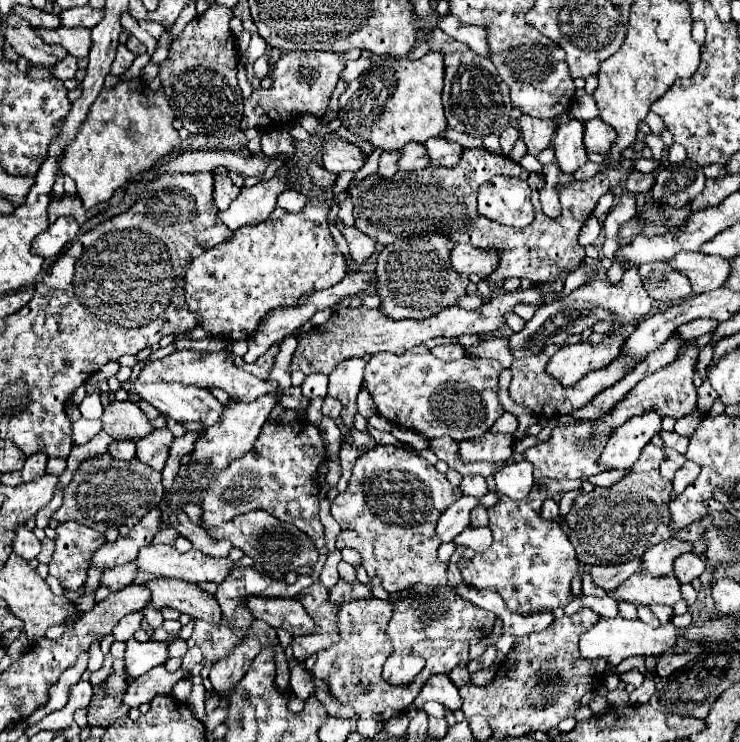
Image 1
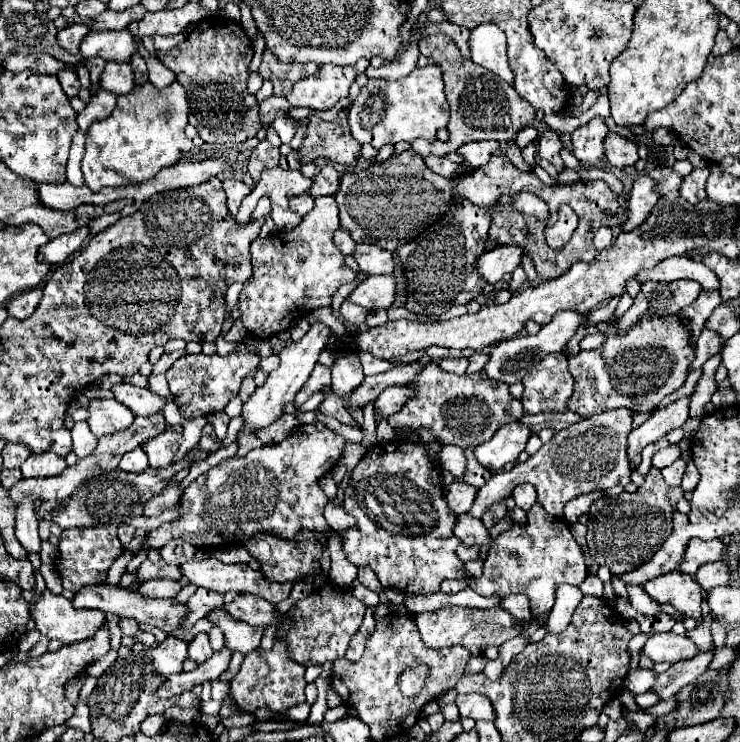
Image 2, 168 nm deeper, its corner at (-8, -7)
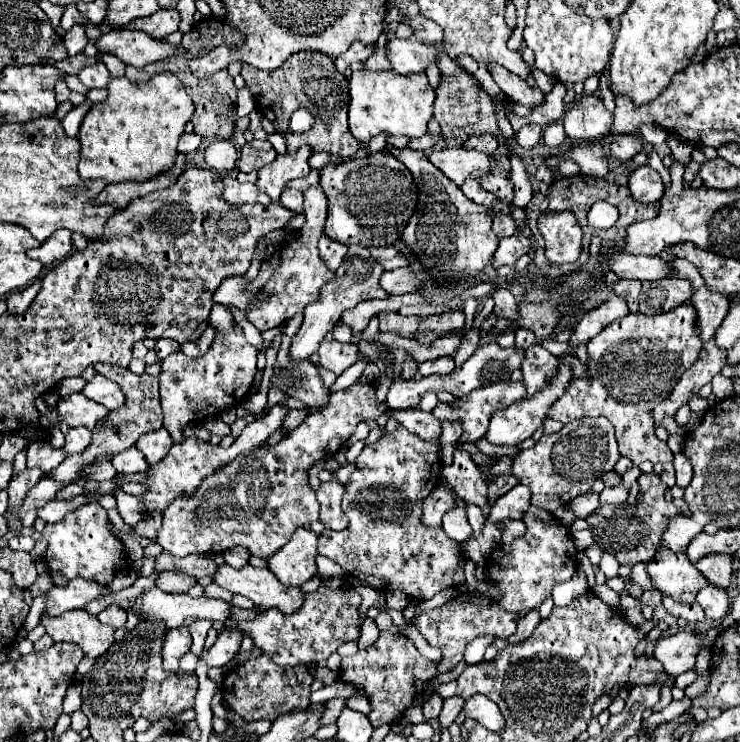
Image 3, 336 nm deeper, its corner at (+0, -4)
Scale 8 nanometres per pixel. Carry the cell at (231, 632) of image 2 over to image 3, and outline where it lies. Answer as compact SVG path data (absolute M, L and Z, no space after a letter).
M330 579L324 581L318 591L306 593L304 603L298 611L286 615L280 609L272 607L262 611L254 621L236 621L226 619L224 629L238 629L244 637L250 637L262 653L274 659L280 667L288 665L306 665L306 663L320 663L326 661L336 649L352 639L358 639L360 625L358 625L358 609L362 597L346 579Z

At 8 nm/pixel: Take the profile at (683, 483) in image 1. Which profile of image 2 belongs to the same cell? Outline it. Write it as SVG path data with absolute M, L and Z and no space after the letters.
M688 460L688 464L686 464L686 472L684 472L684 476L682 476L682 488L684 488L684 492L692 492L692 490L696 488L698 480L700 480L700 476L698 476L698 468L694 466L692 460Z

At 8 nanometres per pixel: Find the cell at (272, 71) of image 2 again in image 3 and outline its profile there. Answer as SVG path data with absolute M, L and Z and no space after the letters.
M302 53L302 55L292 55L288 61L282 63L282 67L274 71L262 71L252 65L242 65L242 77L256 97L260 113L270 119L276 129L288 131L290 115L304 107L314 115L314 127L304 133L288 133L286 135L286 145L288 153L294 153L302 145L310 145L312 151L324 151L332 157L332 161L338 159L348 159L354 155L360 147L360 143L352 137L348 129L348 81L346 75L340 75L334 69L334 61L328 59L326 55L314 55L314 53Z

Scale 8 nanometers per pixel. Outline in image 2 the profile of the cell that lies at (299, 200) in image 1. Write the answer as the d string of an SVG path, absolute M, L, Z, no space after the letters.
M304 192L304 194L296 196L296 198L292 198L292 202L290 202L290 210L298 212L300 216L308 214L312 208L314 208L314 198L312 198L308 192Z

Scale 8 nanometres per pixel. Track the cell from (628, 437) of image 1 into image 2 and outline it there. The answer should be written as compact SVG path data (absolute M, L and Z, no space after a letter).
M682 396L668 406L658 408L642 426L628 434L628 456L636 456L644 450L644 446L660 440L674 428L680 428L688 420L688 404L690 396Z

